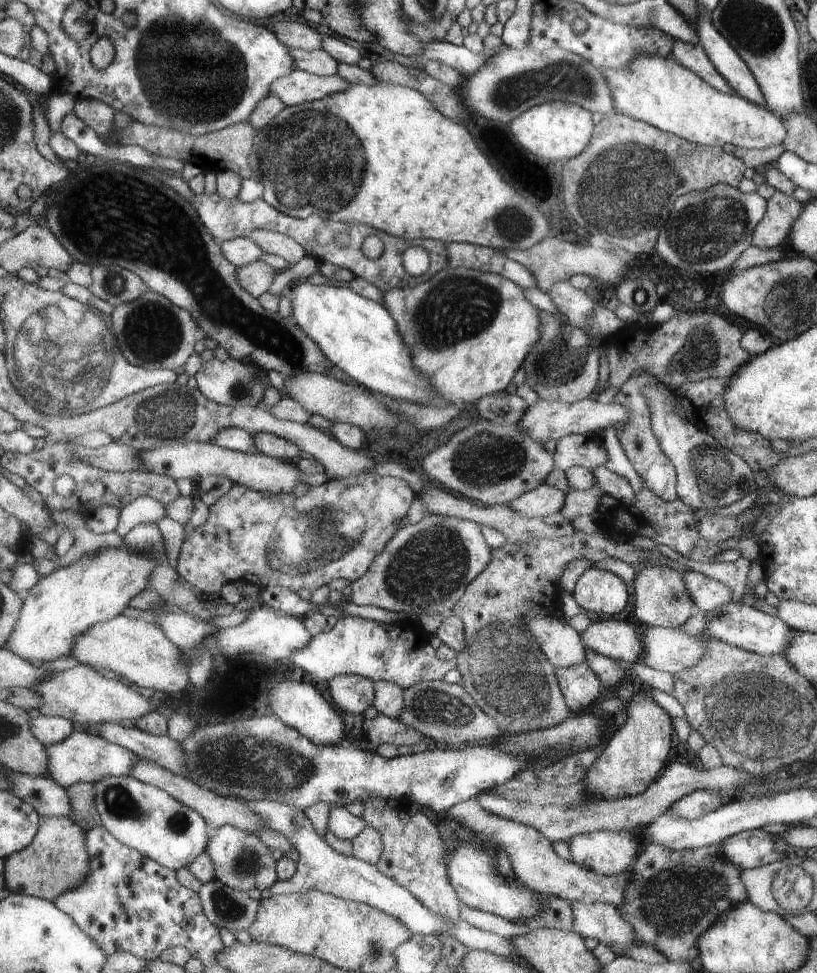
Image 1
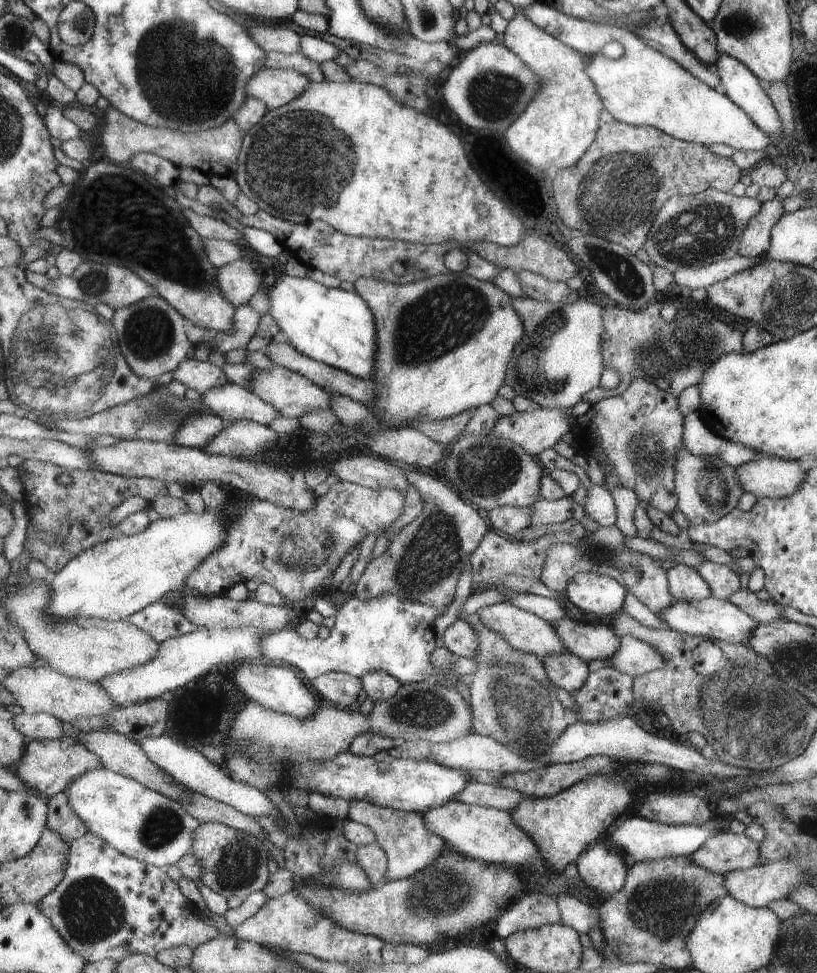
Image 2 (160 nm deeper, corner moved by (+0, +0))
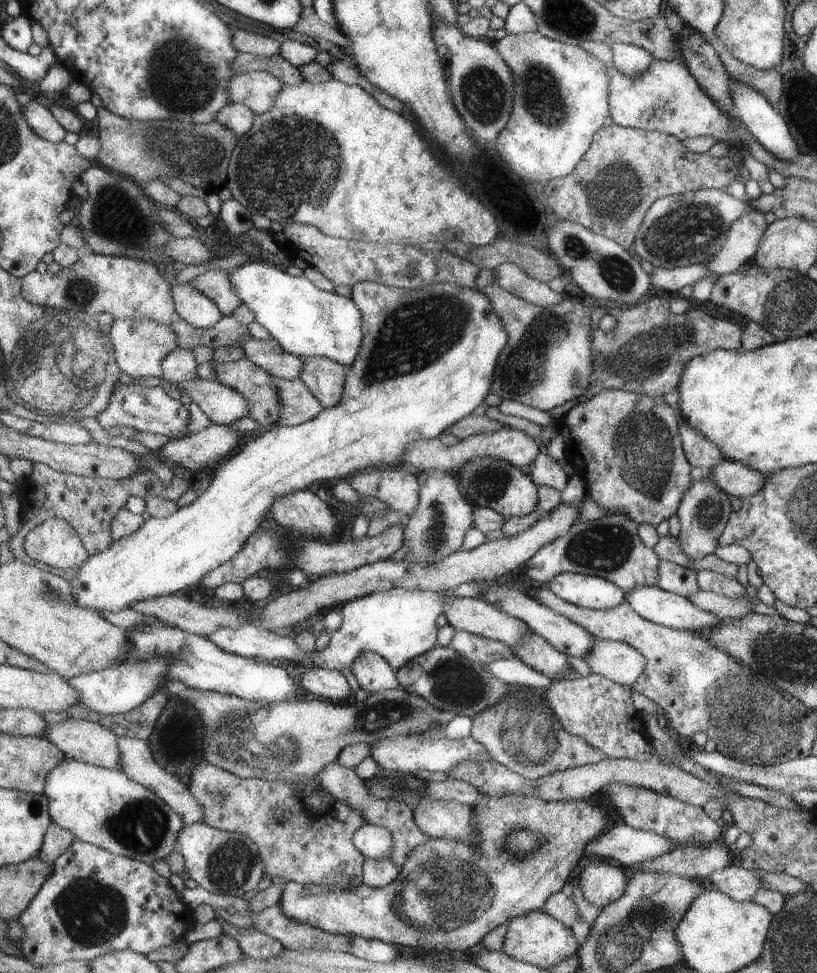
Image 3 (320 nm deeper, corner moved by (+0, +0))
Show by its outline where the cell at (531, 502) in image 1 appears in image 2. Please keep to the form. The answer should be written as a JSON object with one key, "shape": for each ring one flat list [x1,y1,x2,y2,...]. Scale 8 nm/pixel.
{"shape":[[505,505,485,513,494,530,507,538,526,528,530,519,530,507]]}

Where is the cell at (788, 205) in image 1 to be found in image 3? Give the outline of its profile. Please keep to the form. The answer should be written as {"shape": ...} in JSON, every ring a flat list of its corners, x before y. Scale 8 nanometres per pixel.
{"shape":[[750,209,732,222,724,244,704,264,711,273,726,275,735,272,741,264,751,262,768,226,763,216,762,212]]}

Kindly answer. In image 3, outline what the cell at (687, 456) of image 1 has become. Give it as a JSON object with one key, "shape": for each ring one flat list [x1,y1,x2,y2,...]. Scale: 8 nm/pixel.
{"shape":[[707,476,701,482,692,481,690,483,688,490,682,497,679,508,676,510,680,528,677,536,675,536,681,552,689,561,697,561,707,557,719,545,720,534,724,532,728,517,732,514,729,497,728,494,717,488,716,484,712,483]]}

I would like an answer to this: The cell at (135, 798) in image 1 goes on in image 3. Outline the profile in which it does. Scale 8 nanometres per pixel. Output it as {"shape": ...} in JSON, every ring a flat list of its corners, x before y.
{"shape":[[63,759,48,774,44,793,50,800,52,820,69,829,77,839,91,843,116,855,151,864,178,850,177,837,184,828,184,818,169,806,156,791,135,782,125,771,110,769,77,759]]}

